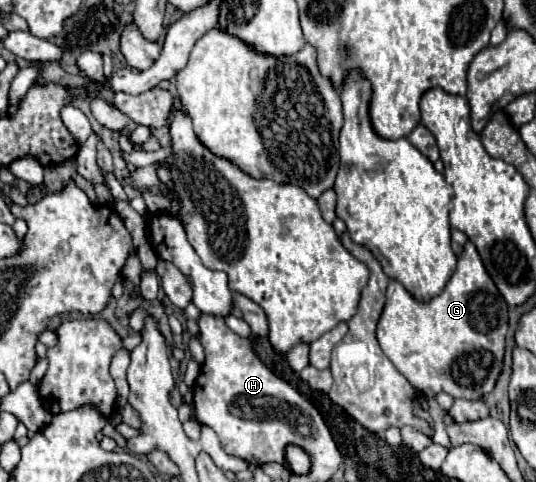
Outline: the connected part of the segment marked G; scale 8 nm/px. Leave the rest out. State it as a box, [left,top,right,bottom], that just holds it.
[376,240,508,398]

